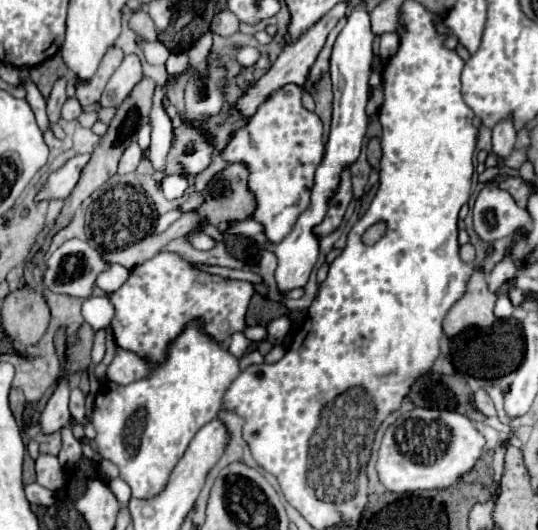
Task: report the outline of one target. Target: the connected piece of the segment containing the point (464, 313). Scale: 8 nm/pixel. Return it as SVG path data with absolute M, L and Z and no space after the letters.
M474 271L468 281L466 295L448 311L444 319L444 333L452 339L468 327L492 327L494 325L496 295L486 285L486 275Z

